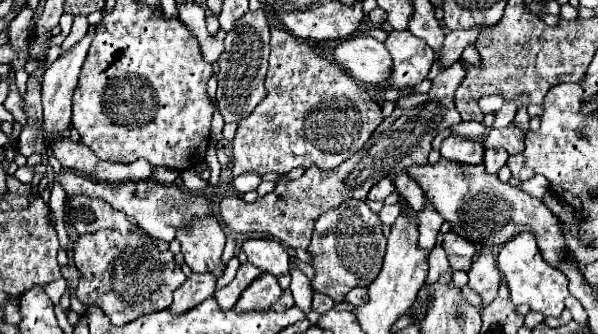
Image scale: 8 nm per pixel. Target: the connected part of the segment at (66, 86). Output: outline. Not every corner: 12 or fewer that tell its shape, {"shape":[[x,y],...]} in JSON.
{"shape":[[96,26],[44,74],[44,132],[70,126],[72,88]]}

